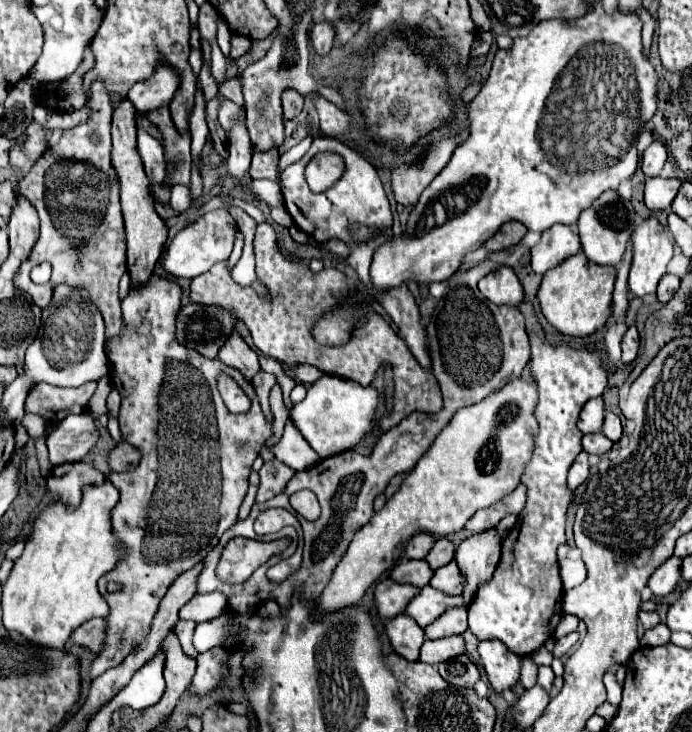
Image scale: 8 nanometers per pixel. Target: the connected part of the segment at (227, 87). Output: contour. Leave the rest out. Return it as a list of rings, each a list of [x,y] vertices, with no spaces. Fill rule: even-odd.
[[[229,78],[223,86],[221,86],[221,94],[229,100],[233,100],[239,108],[243,108],[243,96],[241,96],[241,78]]]

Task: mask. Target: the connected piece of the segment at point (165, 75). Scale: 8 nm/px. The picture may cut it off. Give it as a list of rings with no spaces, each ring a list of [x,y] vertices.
[[[157,62],[153,74],[145,82],[137,82],[129,88],[127,98],[135,104],[137,110],[151,112],[161,104],[171,102],[179,82],[179,72],[173,66],[167,62]]]

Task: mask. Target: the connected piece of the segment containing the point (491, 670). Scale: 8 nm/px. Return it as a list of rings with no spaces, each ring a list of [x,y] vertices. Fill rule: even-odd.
[[[497,640],[479,642],[479,656],[485,668],[487,680],[497,694],[503,694],[505,690],[517,684],[521,660],[519,656],[509,654],[509,650],[501,642]]]

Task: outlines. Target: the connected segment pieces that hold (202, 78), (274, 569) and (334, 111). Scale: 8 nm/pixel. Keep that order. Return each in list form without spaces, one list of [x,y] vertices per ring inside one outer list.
[[[203,64],[201,72],[199,72],[199,84],[201,84],[205,100],[211,102],[217,96],[217,84],[215,84],[215,80],[211,76],[211,69],[207,64]]]
[[[301,548],[293,554],[293,560],[295,562],[277,562],[275,566],[271,566],[269,570],[267,570],[267,578],[269,580],[273,580],[273,582],[281,582],[281,580],[285,580],[289,574],[293,574],[295,570],[299,570],[299,558],[301,556]]]
[[[309,94],[317,112],[319,112],[319,118],[321,118],[321,130],[327,132],[327,134],[345,134],[349,128],[351,128],[351,120],[345,112],[341,112],[333,102],[325,100],[321,94]]]

